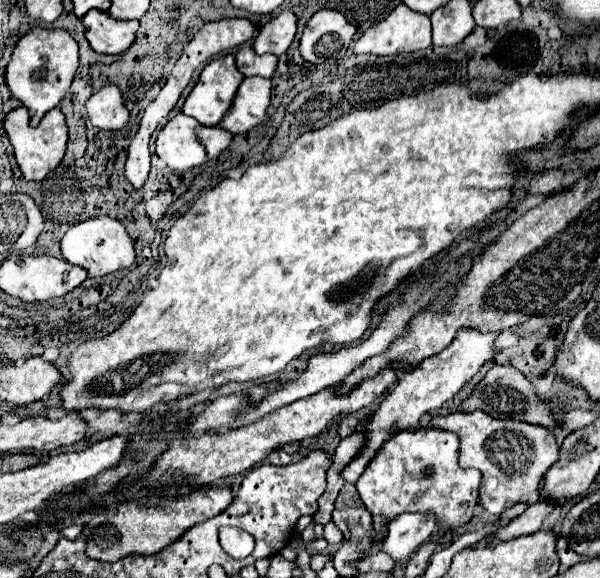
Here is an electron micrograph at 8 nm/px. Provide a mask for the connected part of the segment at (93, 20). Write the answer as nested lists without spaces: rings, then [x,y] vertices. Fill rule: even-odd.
[[[90,10],[82,24],[90,46],[98,54],[122,54],[134,42],[138,30],[138,20],[116,20],[102,10]]]

